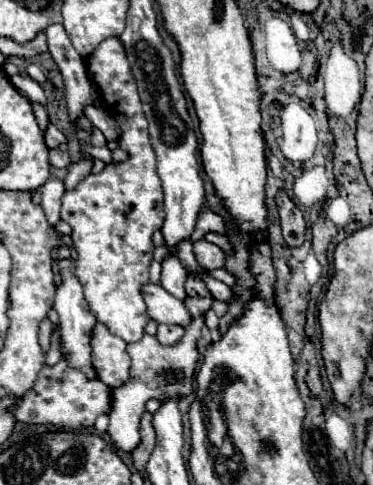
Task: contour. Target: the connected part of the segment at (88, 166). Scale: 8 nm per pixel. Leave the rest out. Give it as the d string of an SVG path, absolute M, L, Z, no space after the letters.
M82 156L76 164L72 164L72 166L68 168L66 178L64 178L66 188L74 188L80 180L84 180L84 178L92 172L92 164L94 164L92 156Z

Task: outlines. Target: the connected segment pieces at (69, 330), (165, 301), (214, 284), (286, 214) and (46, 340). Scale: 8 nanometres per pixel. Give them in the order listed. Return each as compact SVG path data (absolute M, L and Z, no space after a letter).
M72 260L60 262L60 276L62 276L62 286L56 290L56 300L54 300L54 310L60 316L60 354L66 358L70 368L76 368L84 372L88 380L96 380L98 374L92 366L92 346L90 346L90 334L96 326L96 318L88 308L88 302L84 300L82 294L82 284L74 276L74 264Z
M146 284L142 288L142 296L148 306L148 316L160 324L176 324L176 326L190 326L192 314L186 310L186 304L172 294L168 294L162 286Z
M198 274L198 276L202 276L202 280L206 282L206 286L208 286L208 290L212 292L212 296L216 298L216 300L224 300L224 302L232 302L234 298L236 298L236 294L232 292L232 288L228 288L224 282L220 282L220 280L214 280L212 276L206 276L206 274Z
M280 190L276 194L276 204L280 212L280 222L282 222L282 234L284 240L290 248L302 246L304 242L304 232L306 232L306 220L302 210L294 204L294 200L286 194L286 190Z
M46 318L40 323L40 332L39 332L39 343L41 345L44 354L46 354L50 348L51 331L52 331L52 323L48 318Z

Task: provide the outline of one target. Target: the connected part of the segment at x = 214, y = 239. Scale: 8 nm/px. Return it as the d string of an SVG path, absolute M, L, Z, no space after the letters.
M208 233L204 236L207 241L219 246L225 253L230 254L234 251L232 243L224 235L217 235L215 233Z

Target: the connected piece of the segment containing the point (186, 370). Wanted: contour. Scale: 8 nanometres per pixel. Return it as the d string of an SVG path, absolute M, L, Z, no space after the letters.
M200 316L200 320L194 320L194 324L186 328L184 338L172 346L162 346L156 340L156 336L148 336L148 334L142 340L126 346L132 358L130 380L122 388L116 388L112 392L112 410L108 412L110 416L108 434L120 450L132 452L136 444L140 443L140 432L138 432L140 416L148 400L166 402L166 400L180 400L192 394L192 374L196 374L196 364L200 358L196 342L202 326L204 326L204 316Z

